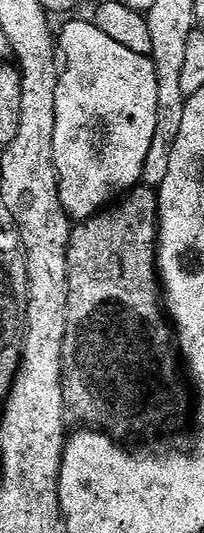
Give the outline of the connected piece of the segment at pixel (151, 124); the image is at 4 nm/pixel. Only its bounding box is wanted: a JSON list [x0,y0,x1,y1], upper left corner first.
[53,19,157,222]

